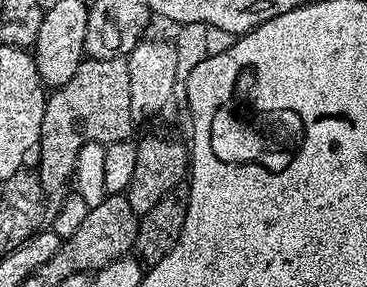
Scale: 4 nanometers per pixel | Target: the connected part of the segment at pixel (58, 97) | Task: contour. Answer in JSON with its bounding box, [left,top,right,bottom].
[36,58,136,211]

